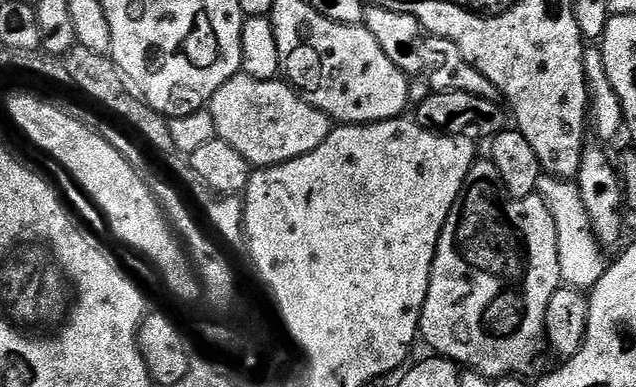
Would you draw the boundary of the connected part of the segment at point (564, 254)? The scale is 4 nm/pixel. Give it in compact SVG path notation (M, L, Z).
M540 175L536 193L549 206L553 222L557 226L557 254L559 255L559 278L568 288L590 290L594 288L609 267L608 257L603 257L604 245L595 237L585 202L581 202L578 183L558 180L555 176Z

